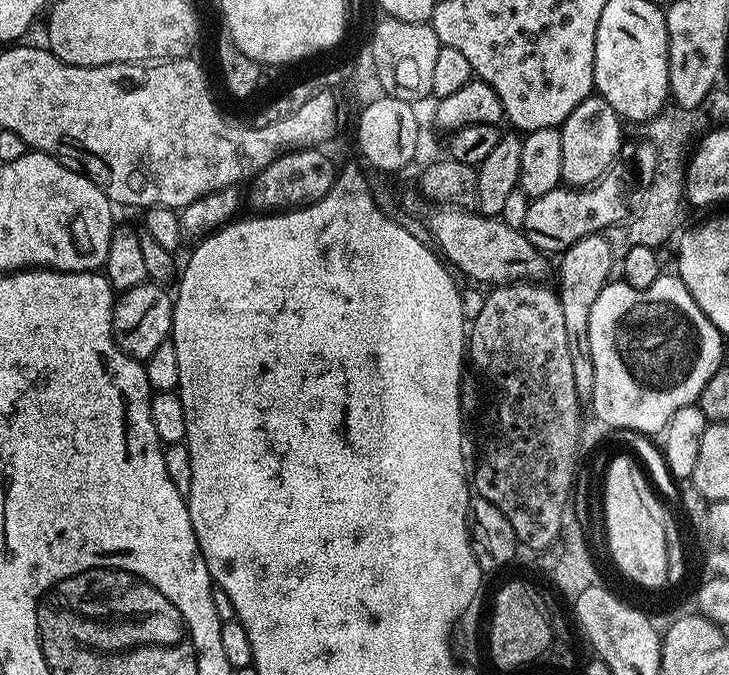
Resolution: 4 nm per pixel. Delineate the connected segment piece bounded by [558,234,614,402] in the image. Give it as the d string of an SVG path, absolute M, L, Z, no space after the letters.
M593 234L587 236L584 239L580 239L574 246L565 251L560 260L560 278L562 280L558 292L558 299L560 305L563 307L563 318L565 319L565 331L566 340L569 343L571 365L574 371L574 384L575 392L578 394L582 402L591 401L594 388L594 364L593 356L590 354L590 338L589 338L589 320L590 310L594 302L597 300L597 296L604 285L609 281L612 267L614 267L614 261L611 254L611 249L607 243L606 238L600 234Z

